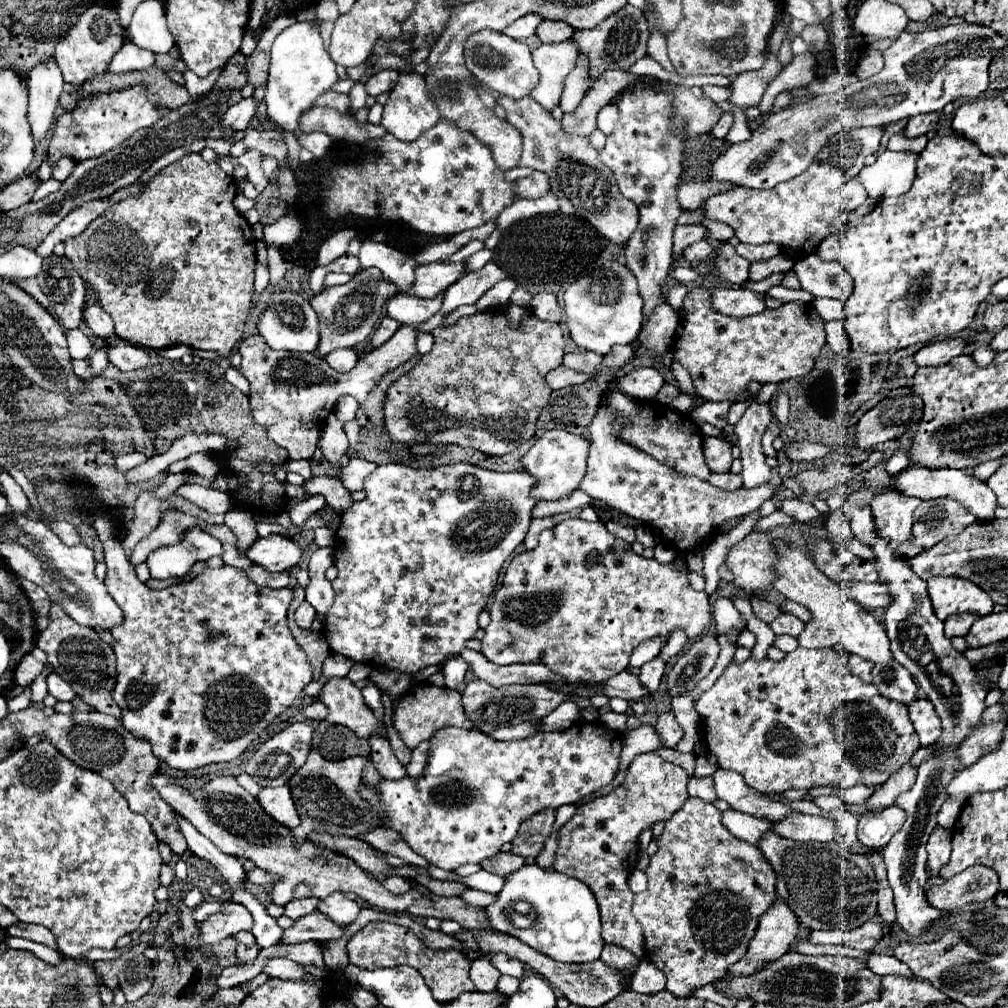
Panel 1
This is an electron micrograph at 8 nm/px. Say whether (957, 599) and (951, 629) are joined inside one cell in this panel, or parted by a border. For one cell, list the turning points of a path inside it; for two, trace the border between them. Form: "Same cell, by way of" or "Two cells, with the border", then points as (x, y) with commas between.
Two cells, with the border (944, 621), (946, 621), (950, 616), (953, 616), (954, 614), (963, 614), (966, 612), (971, 612), (973, 613), (973, 615), (980, 616)

